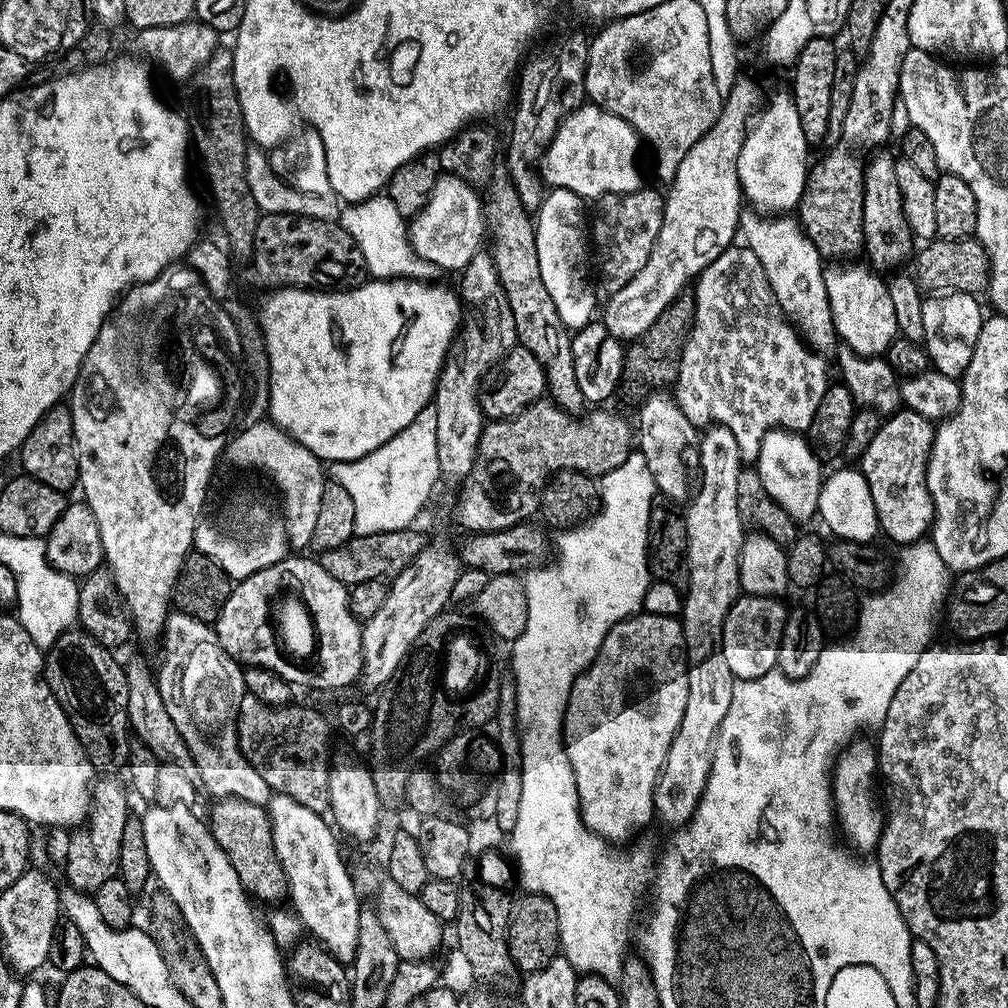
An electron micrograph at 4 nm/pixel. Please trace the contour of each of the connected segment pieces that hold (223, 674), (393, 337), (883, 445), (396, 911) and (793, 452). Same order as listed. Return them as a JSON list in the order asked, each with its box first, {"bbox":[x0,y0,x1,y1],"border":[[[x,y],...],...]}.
[{"bbox":[154,610,270,806],"border":[[[179,610],[169,615],[158,643],[160,665],[156,664],[154,668],[156,685],[162,694],[162,702],[166,702],[166,714],[170,714],[171,721],[178,728],[178,734],[186,742],[191,763],[193,765],[196,763],[196,768],[200,771],[198,780],[203,791],[205,788],[206,791],[213,792],[213,797],[216,798],[233,796],[261,806],[267,805],[270,790],[266,782],[262,782],[262,774],[258,774],[258,770],[254,770],[254,766],[246,762],[236,737],[238,710],[242,698],[246,695],[244,668],[237,664],[232,656],[228,656],[226,650],[222,650],[222,646],[216,640],[215,631],[209,625]]]},{"bbox":[258,279,462,462],"border":[[[369,279],[356,288],[343,290],[317,290],[314,288],[278,288],[269,291],[260,304],[258,323],[264,333],[264,345],[268,351],[268,416],[290,438],[294,438],[306,450],[310,450],[322,462],[357,460],[390,442],[394,434],[406,430],[406,426],[422,413],[424,407],[433,403],[436,380],[440,368],[448,356],[448,350],[456,339],[462,323],[462,301],[455,291],[436,288],[435,283],[413,279]]]},{"bbox":[858,410,936,546],"border":[[[897,410],[881,423],[879,430],[870,438],[870,446],[866,446],[863,456],[859,457],[858,467],[866,478],[866,486],[870,486],[870,498],[874,498],[874,510],[878,514],[880,532],[888,535],[896,546],[907,546],[925,539],[932,527],[932,499],[926,486],[926,470],[928,455],[936,437],[933,421],[921,414],[909,410]]]},{"bbox":[352,868,442,960],"border":[[[372,868],[355,869],[352,872],[352,885],[356,887],[357,893],[373,892],[376,895],[374,911],[380,917],[382,926],[386,926],[386,934],[390,936],[390,942],[394,942],[394,950],[400,955],[401,960],[426,960],[433,955],[431,952],[440,944],[442,922],[438,918],[434,918],[434,914],[430,914],[430,910],[426,910],[426,906],[422,906],[419,895],[402,890],[402,886],[398,886],[398,882],[391,880],[383,871],[375,872]]]},{"bbox":[754,428,825,521],"border":[[[773,428],[762,438],[758,458],[754,462],[757,474],[766,486],[766,494],[786,510],[792,521],[808,520],[817,515],[818,494],[824,485],[825,473],[820,472],[822,462],[807,439],[799,432],[787,432],[784,428]]]}]

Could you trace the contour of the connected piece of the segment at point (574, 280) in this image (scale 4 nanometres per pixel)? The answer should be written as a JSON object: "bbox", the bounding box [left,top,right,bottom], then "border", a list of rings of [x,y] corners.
{"bbox":[534,188,598,330],"border":[[[553,188],[543,193],[540,201],[540,207],[534,216],[534,223],[536,226],[536,245],[538,246],[538,267],[542,269],[542,282],[546,285],[546,294],[550,294],[551,301],[554,302],[554,310],[558,310],[558,318],[564,323],[565,328],[569,330],[575,330],[577,328],[585,328],[586,325],[593,323],[595,314],[598,312],[598,304],[596,308],[596,292],[597,289],[594,287],[594,280],[588,277],[588,268],[590,272],[590,220],[586,215],[586,201],[584,197],[574,194],[574,190],[566,190],[565,188]]]}

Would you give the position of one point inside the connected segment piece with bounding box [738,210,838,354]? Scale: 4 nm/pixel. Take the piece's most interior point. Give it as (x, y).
(795, 269)

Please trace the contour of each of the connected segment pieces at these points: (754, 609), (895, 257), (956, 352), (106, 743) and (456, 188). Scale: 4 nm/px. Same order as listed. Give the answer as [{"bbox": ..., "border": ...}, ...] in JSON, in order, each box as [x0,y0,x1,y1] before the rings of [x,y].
[{"bbox":[722,594,789,680],"border":[[[741,594],[730,606],[722,626],[722,658],[730,666],[736,680],[757,680],[776,668],[780,639],[789,609],[775,596]]]},{"bbox":[862,150,914,274],"border":[[[880,150],[865,163],[864,193],[862,194],[862,226],[864,227],[863,251],[868,252],[867,263],[877,273],[884,274],[887,268],[899,269],[904,259],[914,252],[914,237],[908,228],[906,216],[902,210],[902,194],[898,190],[898,178],[894,175],[897,157],[888,150]]]},{"bbox":[923,292,986,378],"border":[[[945,292],[923,301],[924,351],[928,354],[931,367],[944,375],[959,378],[964,375],[966,366],[970,366],[978,334],[986,319],[985,313],[980,313],[980,304],[976,300],[979,299],[970,292]]]},{"bbox":[44,630,130,770],"border":[[[69,630],[63,632],[61,636],[57,636],[51,648],[47,649],[44,657],[44,681],[50,686],[50,690],[56,695],[56,701],[62,706],[62,710],[66,714],[66,718],[70,722],[70,726],[74,730],[74,734],[78,738],[78,742],[84,747],[84,752],[88,756],[88,761],[92,763],[93,769],[96,770],[116,770],[112,768],[123,769],[128,762],[128,745],[130,743],[130,729],[128,726],[128,687],[126,686],[126,674],[119,659],[115,660],[113,653],[104,645],[97,642],[95,638],[89,636],[83,630]]]},{"bbox":[407,174,486,270],"border":[[[442,174],[422,210],[411,217],[407,225],[408,240],[415,255],[436,263],[443,270],[463,270],[486,240],[484,200],[475,187],[457,176]]]}]

